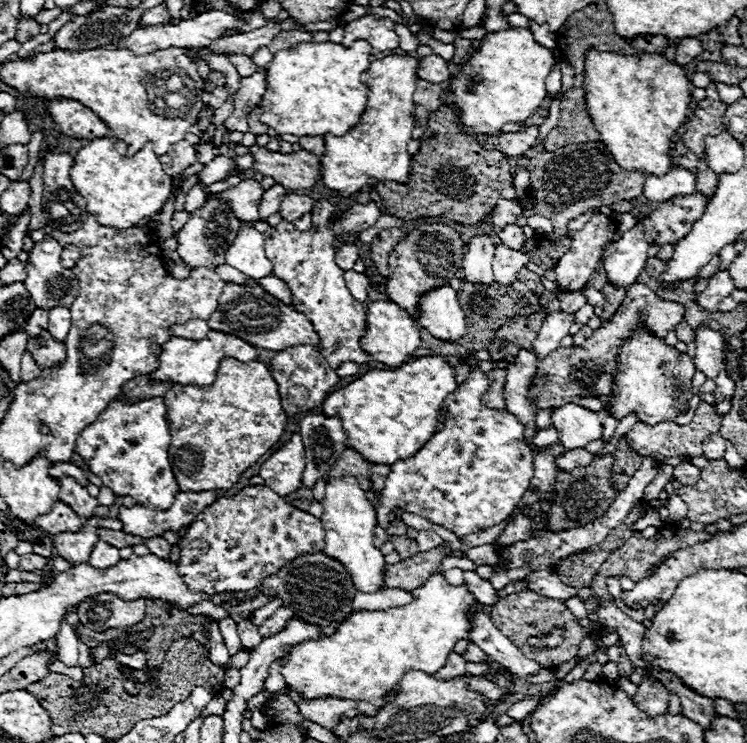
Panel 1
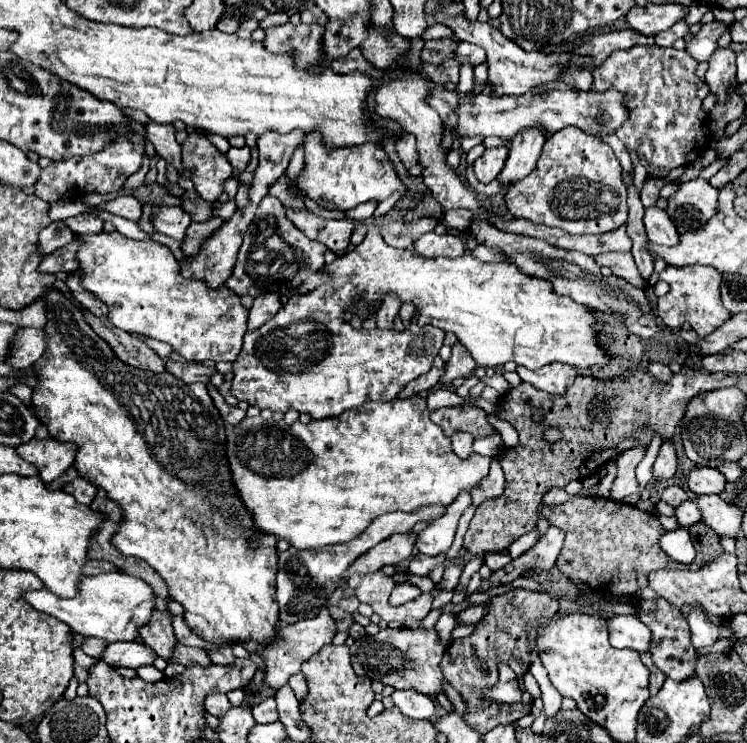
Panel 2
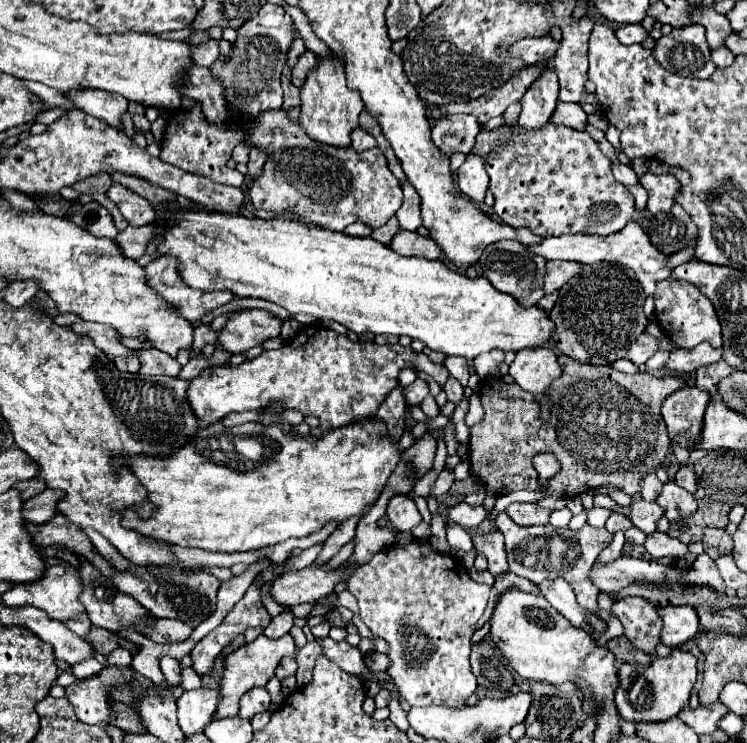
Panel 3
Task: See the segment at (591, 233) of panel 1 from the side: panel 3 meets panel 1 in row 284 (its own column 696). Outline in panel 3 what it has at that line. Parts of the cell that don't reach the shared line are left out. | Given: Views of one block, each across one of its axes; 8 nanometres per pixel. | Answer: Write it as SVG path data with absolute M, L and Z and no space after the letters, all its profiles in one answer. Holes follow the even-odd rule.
M700 554L696 558L696 562L692 564L692 568L686 572L686 582L694 584L694 586L712 586L718 592L724 592L724 582L718 574L718 568L714 566L714 562L708 558L708 554Z

